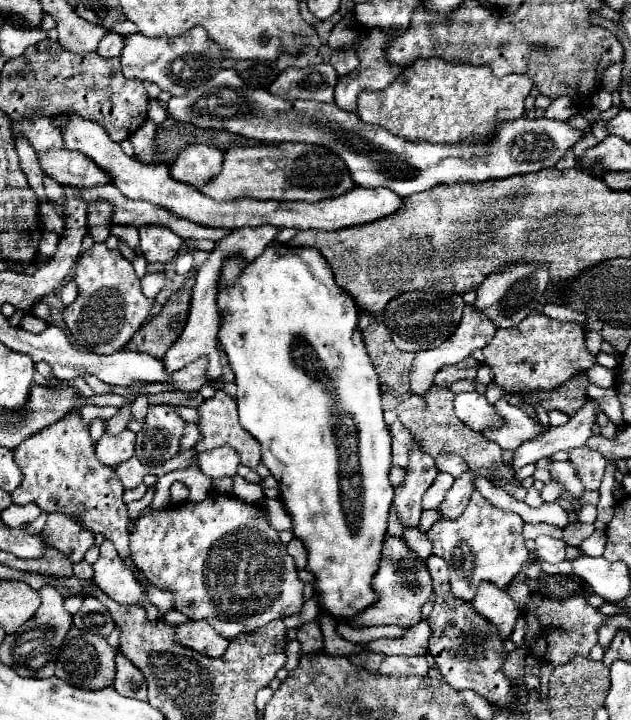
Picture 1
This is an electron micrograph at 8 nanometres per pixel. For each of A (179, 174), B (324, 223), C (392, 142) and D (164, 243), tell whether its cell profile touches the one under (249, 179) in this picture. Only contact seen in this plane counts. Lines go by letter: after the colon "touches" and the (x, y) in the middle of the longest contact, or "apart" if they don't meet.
A: touches (216, 175)
B: touches (273, 199)
C: touches (316, 144)
D: apart

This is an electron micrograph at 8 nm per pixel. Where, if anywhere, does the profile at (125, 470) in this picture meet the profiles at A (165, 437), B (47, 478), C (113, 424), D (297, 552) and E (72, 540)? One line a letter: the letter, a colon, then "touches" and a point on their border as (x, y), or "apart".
A: touches (146, 463)
B: touches (119, 479)
C: apart
D: apart
E: apart

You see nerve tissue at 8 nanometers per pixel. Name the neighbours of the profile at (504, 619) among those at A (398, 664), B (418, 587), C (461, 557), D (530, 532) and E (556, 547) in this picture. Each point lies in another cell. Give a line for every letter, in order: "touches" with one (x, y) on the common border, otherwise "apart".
A: apart
B: apart
C: touches (488, 582)
D: apart
E: apart

